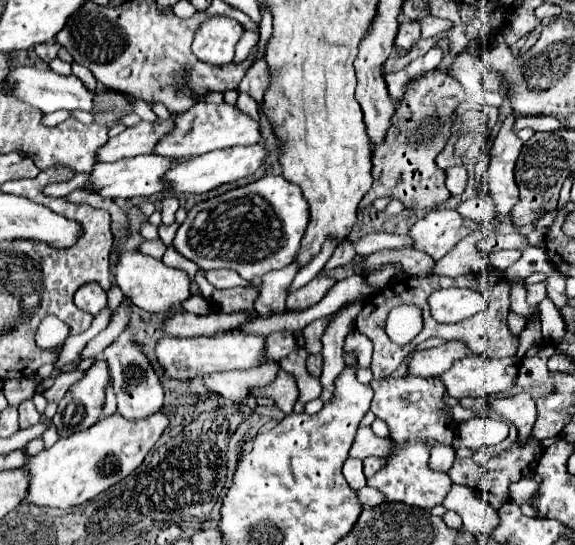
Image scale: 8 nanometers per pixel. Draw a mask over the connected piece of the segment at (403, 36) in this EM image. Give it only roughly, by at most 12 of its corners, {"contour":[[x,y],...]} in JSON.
{"contour":[[400,22],[398,46],[412,48],[420,38],[418,22]]}

